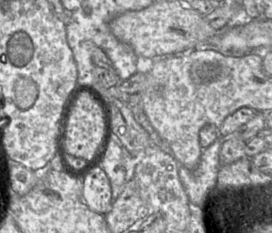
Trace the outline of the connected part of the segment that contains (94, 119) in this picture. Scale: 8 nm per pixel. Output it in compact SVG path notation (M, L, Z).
M83 93L67 119L64 146L68 154L86 160L97 160L107 144L109 123L97 102Z

